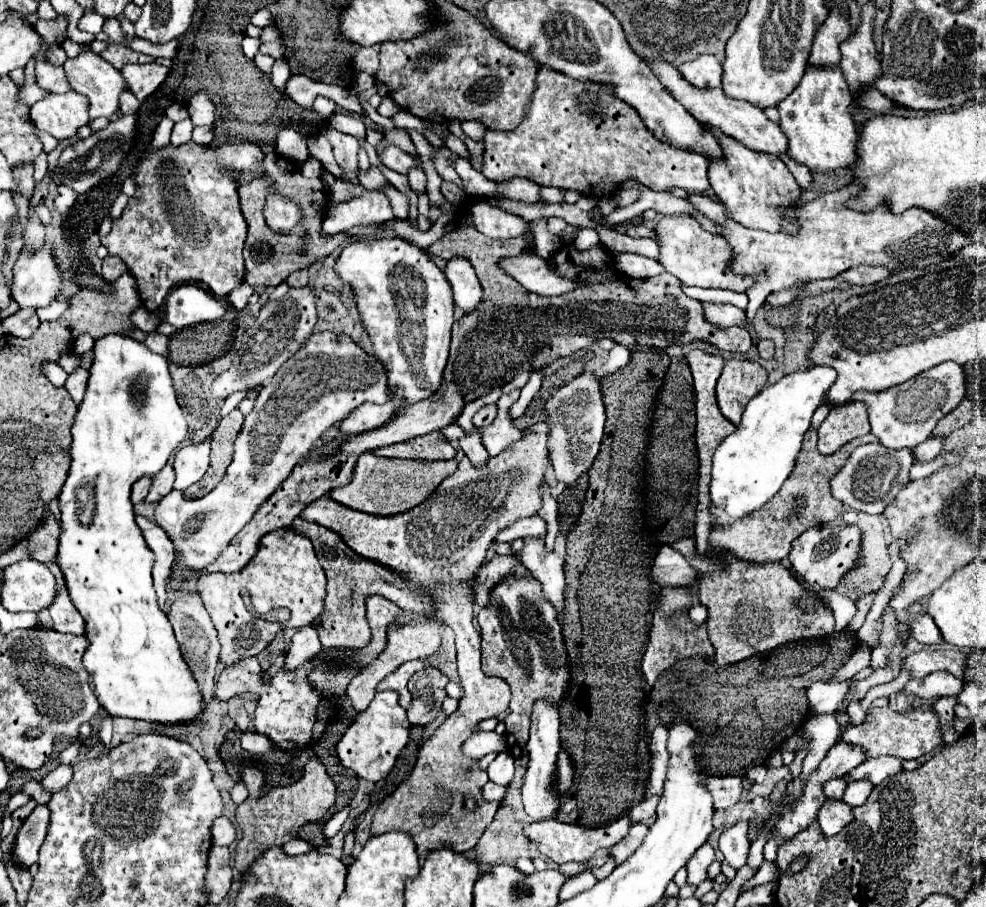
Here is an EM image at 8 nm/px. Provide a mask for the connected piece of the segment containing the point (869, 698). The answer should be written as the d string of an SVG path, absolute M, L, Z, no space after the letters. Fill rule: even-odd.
M902 670L902 672L900 672L900 676L898 676L896 680L892 680L892 682L890 683L872 687L866 693L865 697L859 701L861 708L867 713L872 701L874 701L878 697L889 697L890 695L895 694L896 692L904 688L906 684L908 684L908 680L910 680L910 674Z

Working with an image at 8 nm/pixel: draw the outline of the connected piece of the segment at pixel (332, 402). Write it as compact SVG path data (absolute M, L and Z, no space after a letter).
M318 332L312 334L310 340L290 358L282 364L282 368L276 372L276 376L264 384L262 392L256 398L254 410L246 416L242 432L236 438L236 450L232 464L228 466L226 476L222 482L206 496L198 500L186 500L182 492L172 490L156 504L154 520L158 526L170 536L172 544L176 546L176 564L166 580L166 592L168 594L180 594L186 590L188 576L192 572L204 570L208 564L212 564L232 542L232 538L252 520L254 512L276 492L276 488L292 474L294 466L300 458L304 458L314 442L326 432L328 426L334 426L336 422L344 420L350 410L358 408L362 402L392 402L396 398L394 390L388 386L388 374L384 364L364 352L350 336L346 334L334 334L334 332Z

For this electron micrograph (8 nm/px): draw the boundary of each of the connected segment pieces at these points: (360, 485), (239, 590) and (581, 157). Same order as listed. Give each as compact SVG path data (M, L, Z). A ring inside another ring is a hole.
M364 452L356 466L354 466L354 476L352 480L342 486L342 488L332 488L330 490L330 498L360 510L360 512L368 512L368 514L380 514L380 516L390 516L390 514L398 514L398 512L406 512L410 510L410 506L418 506L422 500L426 500L426 496L430 496L434 492L434 488L456 470L458 460L450 458L450 460L432 460L432 462L424 462L424 460L396 460L396 458L378 458L372 452Z
M286 528L266 534L260 540L258 554L250 560L250 564L244 570L234 573L212 572L200 576L198 592L202 594L204 606L218 630L218 638L222 644L220 660L226 666L230 666L238 658L242 660L260 654L276 636L276 632L284 628L302 628L312 624L320 616L324 606L326 576L314 554L312 542L306 536L298 534L296 530ZM246 596L250 598L252 596L252 608L255 614L247 610L244 603ZM277 608L286 608L292 612L292 618L286 624L274 624L262 618Z
M542 66L538 72L538 88L532 94L528 112L518 128L508 132L490 130L484 138L484 154L480 172L492 182L506 182L514 176L528 178L536 184L556 186L556 188L574 188L590 198L604 198L616 192L622 180L636 178L652 190L668 190L668 188L684 188L686 192L706 192L710 188L708 182L708 164L698 152L686 152L674 148L668 142L662 142L654 136L652 130L646 128L638 112L620 100L614 94L612 84L600 84L592 80L576 80L568 74L562 74L550 66Z

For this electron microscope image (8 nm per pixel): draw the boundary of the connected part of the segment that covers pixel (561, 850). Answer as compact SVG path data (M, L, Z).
M622 816L620 820L616 820L608 826L602 826L602 828L586 828L580 824L562 824L558 820L546 820L546 822L526 824L524 834L530 838L530 842L534 842L538 846L538 850L546 858L550 858L556 864L566 864L566 862L586 862L598 850L614 846L618 840L622 840L628 834L630 826L632 826L630 816Z

